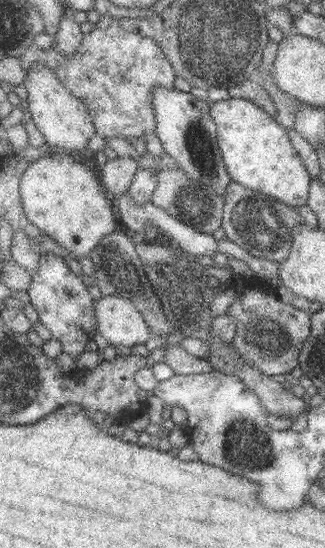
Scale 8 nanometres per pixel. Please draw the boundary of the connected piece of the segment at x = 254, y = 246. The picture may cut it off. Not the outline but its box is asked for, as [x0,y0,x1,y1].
[223,183,304,263]

